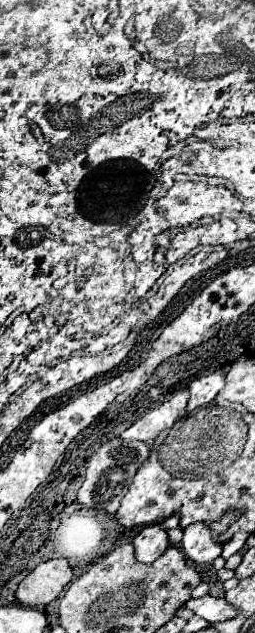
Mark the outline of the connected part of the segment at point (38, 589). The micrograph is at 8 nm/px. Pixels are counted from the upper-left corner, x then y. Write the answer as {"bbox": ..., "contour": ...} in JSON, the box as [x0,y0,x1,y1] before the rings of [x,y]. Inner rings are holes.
{"bbox":[17,559,73,607],"contour":[[[49,559],[37,565],[17,587],[17,601],[27,607],[41,607],[55,601],[65,585],[71,581],[73,571],[67,559]]]}

